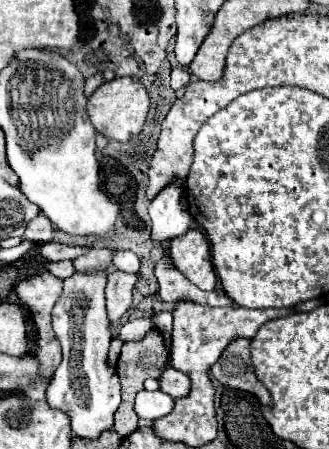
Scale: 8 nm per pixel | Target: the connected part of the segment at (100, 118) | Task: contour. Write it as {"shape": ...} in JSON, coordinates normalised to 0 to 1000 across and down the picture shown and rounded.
{"shape":[[[343,174],[307,187],[271,218],[264,218],[264,254],[277,276],[301,298],[319,307],[386,316],[398,303],[422,298],[453,245],[453,214],[447,200],[404,174]]]}

